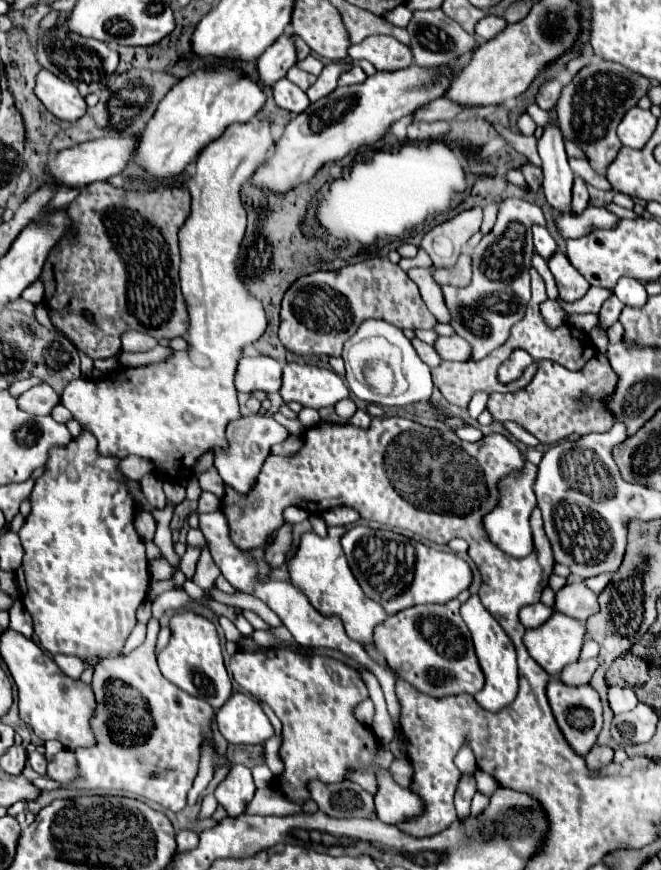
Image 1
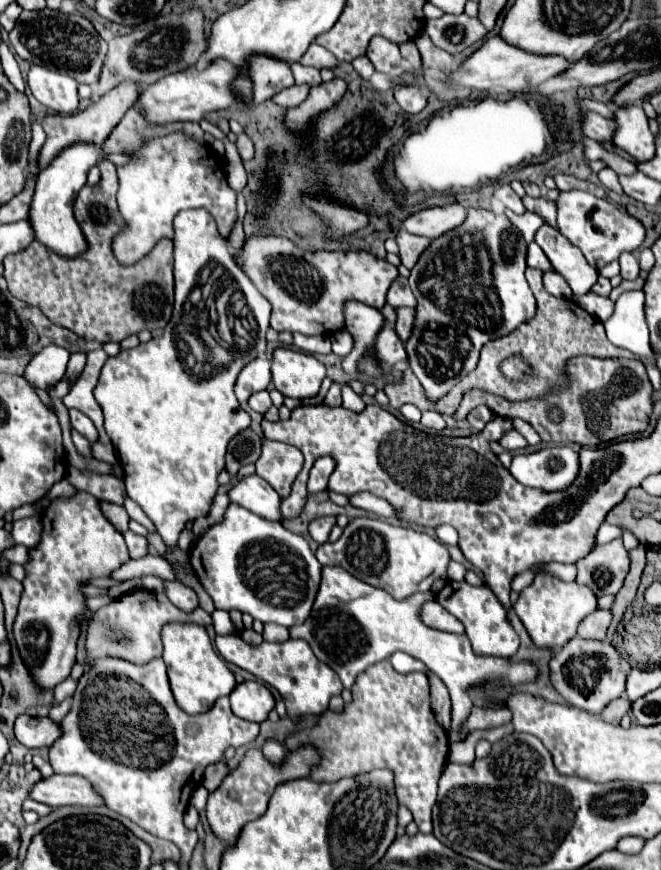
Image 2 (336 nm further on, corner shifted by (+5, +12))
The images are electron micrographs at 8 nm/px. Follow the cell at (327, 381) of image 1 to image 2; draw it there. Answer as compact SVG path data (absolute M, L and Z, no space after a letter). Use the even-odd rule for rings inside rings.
M277 348L273 352L271 372L275 388L283 396L299 400L317 396L325 378L325 366L317 358L293 348Z

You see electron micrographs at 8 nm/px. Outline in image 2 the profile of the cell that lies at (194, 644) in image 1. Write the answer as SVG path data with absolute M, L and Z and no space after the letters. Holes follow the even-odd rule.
M169 622L161 630L161 640L163 640L163 660L167 664L173 696L179 708L185 710L187 714L207 712L219 696L227 696L235 688L235 676L227 668L225 660L221 660L221 656L213 650L205 626Z

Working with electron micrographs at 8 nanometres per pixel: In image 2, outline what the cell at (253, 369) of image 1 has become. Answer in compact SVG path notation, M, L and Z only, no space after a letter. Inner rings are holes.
M255 358L249 362L241 372L235 382L235 394L239 402L247 402L247 398L253 392L265 390L271 382L271 370L269 370L269 360L267 358Z

